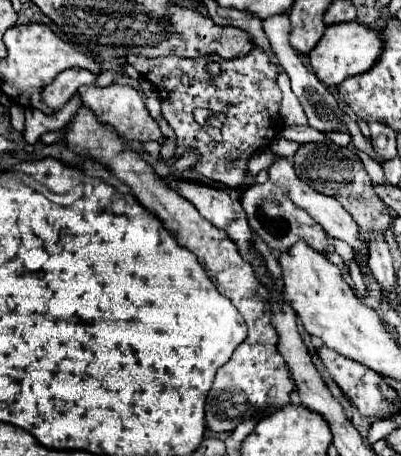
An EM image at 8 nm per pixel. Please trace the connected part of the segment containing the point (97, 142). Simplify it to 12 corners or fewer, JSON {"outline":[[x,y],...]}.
{"outline":[[80,107],[72,151],[108,165],[248,325],[206,399],[230,433],[288,405],[268,291],[236,245]]}

